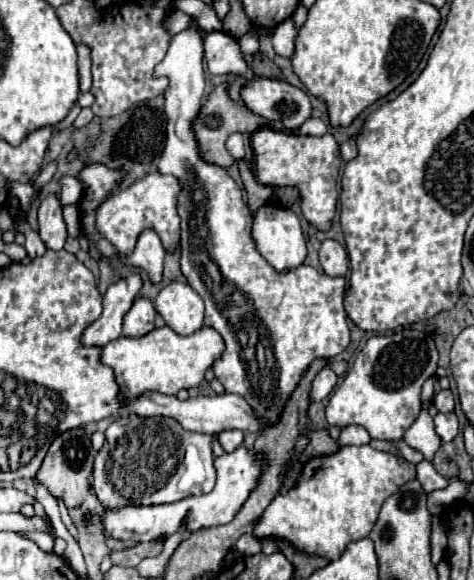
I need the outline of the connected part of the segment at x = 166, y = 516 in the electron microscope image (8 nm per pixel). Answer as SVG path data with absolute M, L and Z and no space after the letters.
M239 446L231 454L223 454L215 458L217 470L217 484L209 494L203 496L189 496L175 504L153 504L153 506L123 506L111 508L101 514L103 532L113 540L133 540L133 542L147 542L157 538L167 538L175 532L197 532L201 528L211 528L219 524L227 524L239 512L243 502L247 500L249 492L255 488L257 478L261 474L259 466L261 456L253 456L249 450Z

